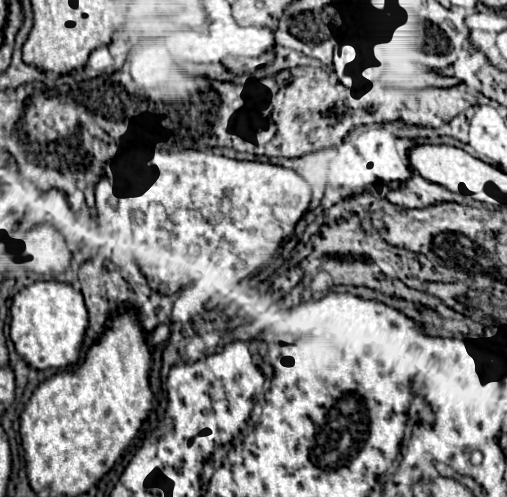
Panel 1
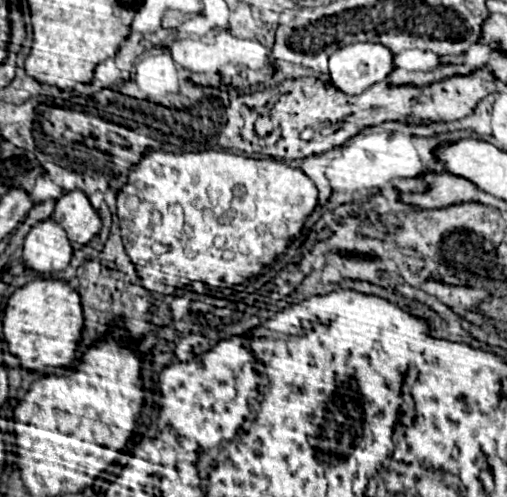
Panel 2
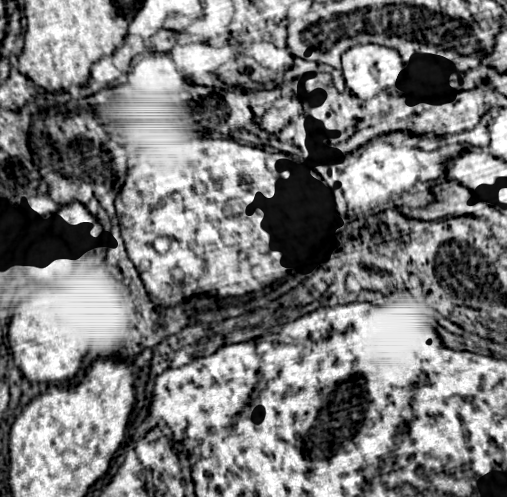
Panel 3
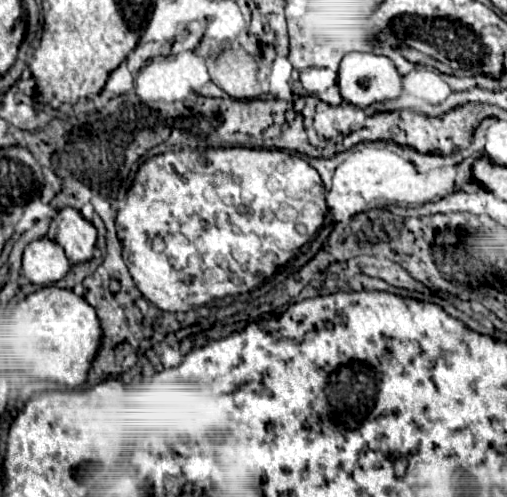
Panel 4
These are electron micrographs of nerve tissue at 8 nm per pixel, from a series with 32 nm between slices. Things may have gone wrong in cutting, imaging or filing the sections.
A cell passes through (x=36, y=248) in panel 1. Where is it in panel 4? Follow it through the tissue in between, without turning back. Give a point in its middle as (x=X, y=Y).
(x=45, y=262)

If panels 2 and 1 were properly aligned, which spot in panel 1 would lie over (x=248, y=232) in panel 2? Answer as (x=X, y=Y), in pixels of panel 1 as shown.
(x=238, y=234)

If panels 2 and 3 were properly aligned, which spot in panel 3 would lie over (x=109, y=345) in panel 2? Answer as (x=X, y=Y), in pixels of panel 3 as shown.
(x=113, y=352)

